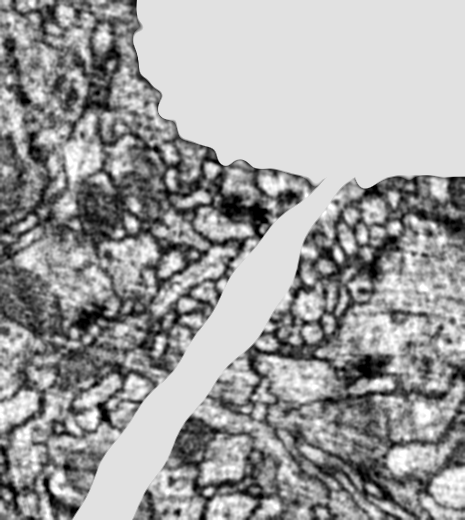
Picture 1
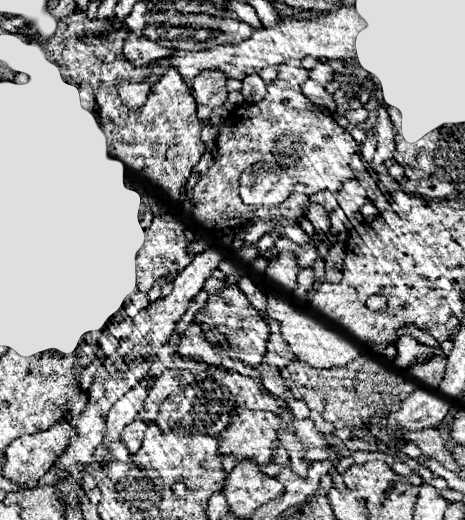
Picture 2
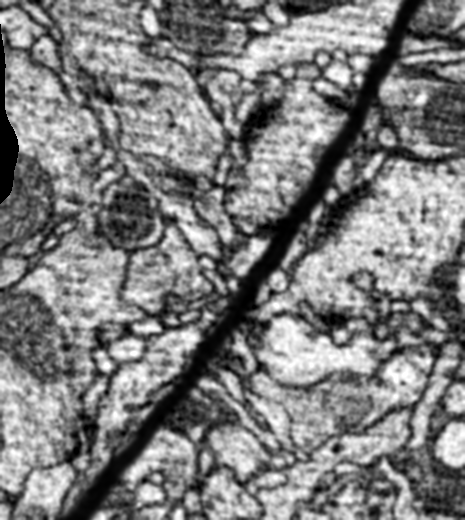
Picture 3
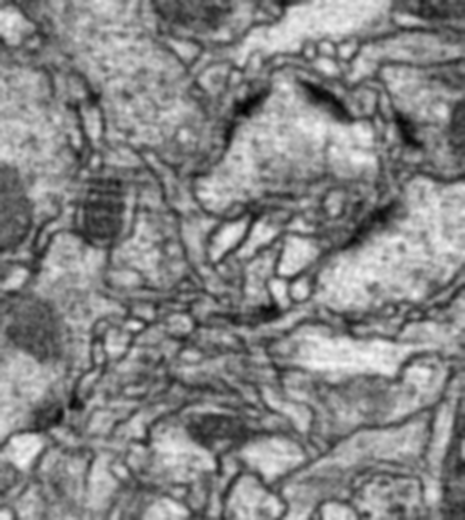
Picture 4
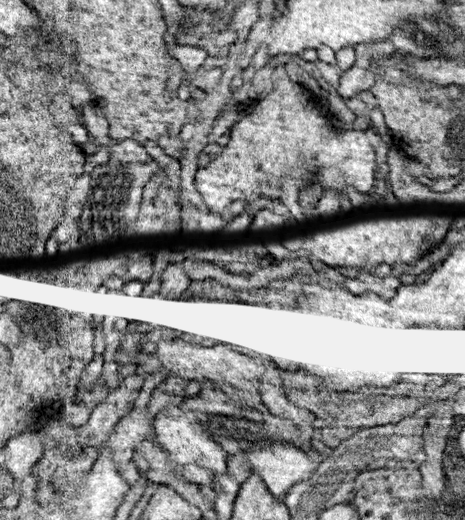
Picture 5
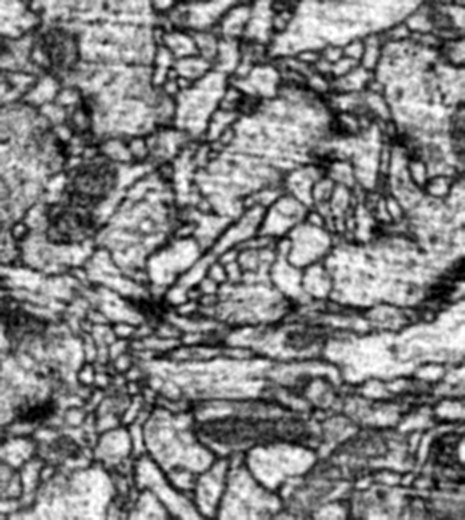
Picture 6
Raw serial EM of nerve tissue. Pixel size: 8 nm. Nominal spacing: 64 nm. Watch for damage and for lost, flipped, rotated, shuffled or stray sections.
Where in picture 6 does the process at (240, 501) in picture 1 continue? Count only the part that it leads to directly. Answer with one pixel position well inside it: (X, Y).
(247, 507)

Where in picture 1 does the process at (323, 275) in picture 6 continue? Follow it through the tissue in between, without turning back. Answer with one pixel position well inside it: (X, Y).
(312, 332)

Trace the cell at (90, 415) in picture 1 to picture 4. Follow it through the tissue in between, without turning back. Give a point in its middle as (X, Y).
(138, 458)

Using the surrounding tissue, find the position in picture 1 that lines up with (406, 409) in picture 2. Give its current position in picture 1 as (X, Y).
(391, 459)

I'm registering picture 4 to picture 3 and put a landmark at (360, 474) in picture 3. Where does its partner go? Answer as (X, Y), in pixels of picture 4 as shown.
(385, 470)

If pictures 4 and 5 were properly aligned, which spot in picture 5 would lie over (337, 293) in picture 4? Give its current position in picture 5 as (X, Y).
(328, 245)

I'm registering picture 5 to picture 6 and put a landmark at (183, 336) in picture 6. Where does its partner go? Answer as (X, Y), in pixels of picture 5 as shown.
(188, 285)

